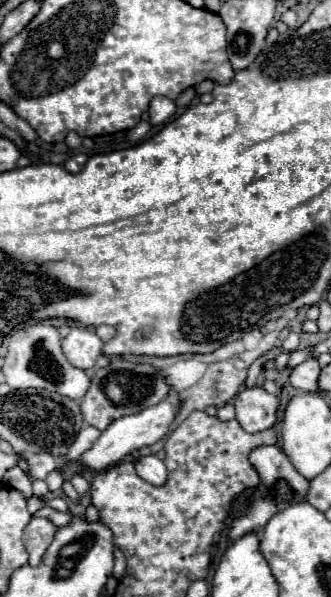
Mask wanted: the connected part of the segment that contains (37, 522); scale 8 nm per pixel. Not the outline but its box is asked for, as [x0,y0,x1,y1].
[24,517,58,567]

